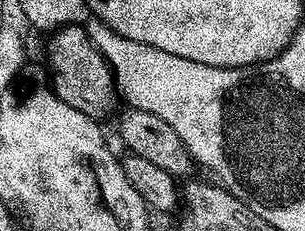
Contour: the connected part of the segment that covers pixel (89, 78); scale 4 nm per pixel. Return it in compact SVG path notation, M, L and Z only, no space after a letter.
M84 24L63 25L52 34L49 41L49 69L54 73L51 88L53 94L67 107L75 107L75 111L83 111L83 115L94 119L102 119L119 105L117 84L113 82L113 70L105 62L105 57L91 43Z

